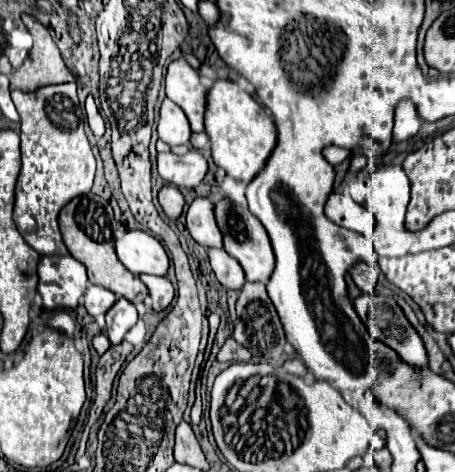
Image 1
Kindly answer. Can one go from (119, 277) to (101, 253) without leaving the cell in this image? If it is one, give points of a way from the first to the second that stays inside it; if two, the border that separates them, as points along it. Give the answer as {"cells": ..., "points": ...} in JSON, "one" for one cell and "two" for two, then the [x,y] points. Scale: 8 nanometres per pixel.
{"cells":"one","points":[[106,266]]}

